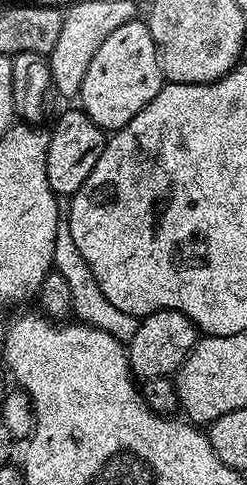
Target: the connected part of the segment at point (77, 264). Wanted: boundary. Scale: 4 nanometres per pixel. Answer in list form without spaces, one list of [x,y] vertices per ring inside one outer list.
[[[58,196],[57,201],[58,229],[57,242],[54,245],[53,267],[68,282],[69,293],[72,294],[71,310],[74,318],[78,322],[86,324],[88,328],[109,333],[111,338],[120,343],[130,342],[133,334],[139,328],[139,319],[131,314],[121,312],[121,309],[117,309],[115,305],[110,304],[109,299],[102,293],[96,277],[93,276],[93,271],[86,264],[85,257],[82,257],[80,249],[74,244],[73,235],[69,230],[70,198],[68,196]]]

